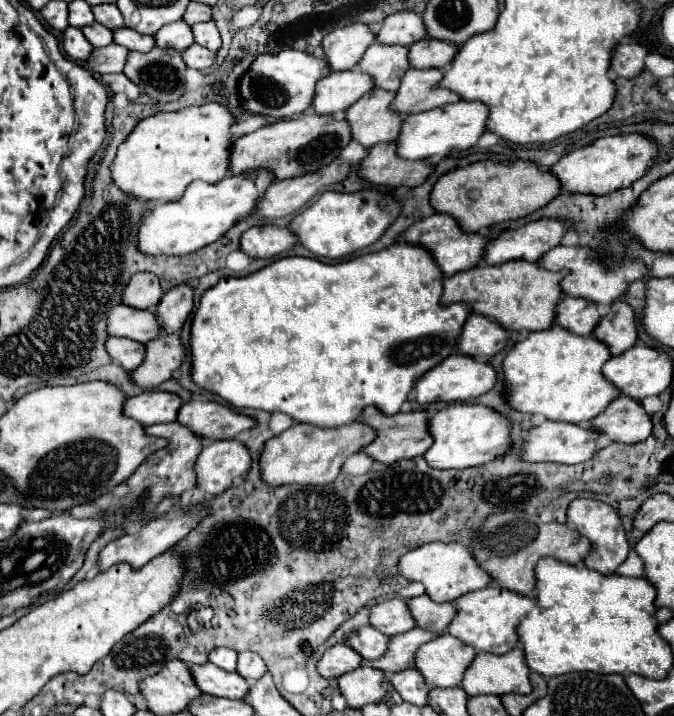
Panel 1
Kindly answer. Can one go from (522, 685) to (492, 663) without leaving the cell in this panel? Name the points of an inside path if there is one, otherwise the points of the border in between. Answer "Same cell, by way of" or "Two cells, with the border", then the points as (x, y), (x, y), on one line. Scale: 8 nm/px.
Same cell, by way of (523, 683)

